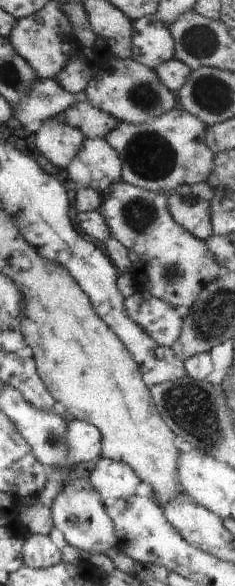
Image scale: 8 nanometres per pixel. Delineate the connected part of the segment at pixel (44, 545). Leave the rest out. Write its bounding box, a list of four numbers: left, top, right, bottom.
[23,534,62,568]

